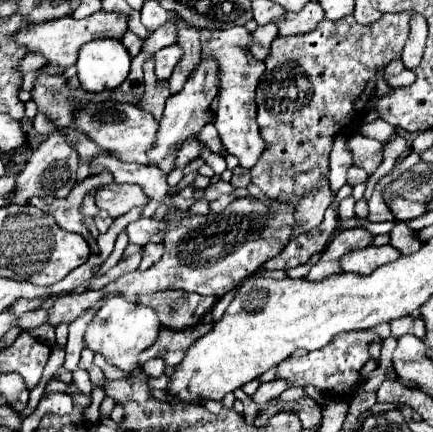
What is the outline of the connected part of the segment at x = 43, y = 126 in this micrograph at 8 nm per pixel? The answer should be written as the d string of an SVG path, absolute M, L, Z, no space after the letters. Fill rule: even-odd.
M37 115L37 117L33 119L33 127L35 127L41 135L45 135L45 137L55 131L55 127L51 125L51 121L49 121L47 117L43 117L43 115Z

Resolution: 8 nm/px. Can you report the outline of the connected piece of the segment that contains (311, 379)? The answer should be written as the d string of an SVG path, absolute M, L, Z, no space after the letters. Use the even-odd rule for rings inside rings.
M349 331L349 333L339 333L331 345L311 351L305 357L289 357L277 365L277 379L289 381L291 387L303 387L303 385L313 385L329 395L335 397L347 397L347 393L353 393L357 389L357 381L361 379L361 369L367 363L369 355L369 343L375 339L371 331Z

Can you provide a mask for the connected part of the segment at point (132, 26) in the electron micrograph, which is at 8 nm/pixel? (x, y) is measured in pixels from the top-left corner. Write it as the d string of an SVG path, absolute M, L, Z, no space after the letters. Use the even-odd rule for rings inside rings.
M128 10L125 12L130 18L128 21L128 27L133 33L135 33L142 40L146 40L149 37L148 31L144 28L144 25L140 19L140 11Z

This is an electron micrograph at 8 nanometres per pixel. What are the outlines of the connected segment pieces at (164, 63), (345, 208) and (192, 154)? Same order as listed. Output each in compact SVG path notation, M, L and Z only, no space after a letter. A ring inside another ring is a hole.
M175 43L157 51L155 53L157 79L169 79L173 73L173 67L179 63L179 57L183 57L183 49L179 49L179 45L175 45Z
M347 197L339 203L339 219L351 219L355 217L355 199L353 197Z
M191 137L191 141L187 141L187 145L183 145L175 157L175 168L183 169L191 161L195 161L197 157L201 157L205 145L199 141L199 137Z

